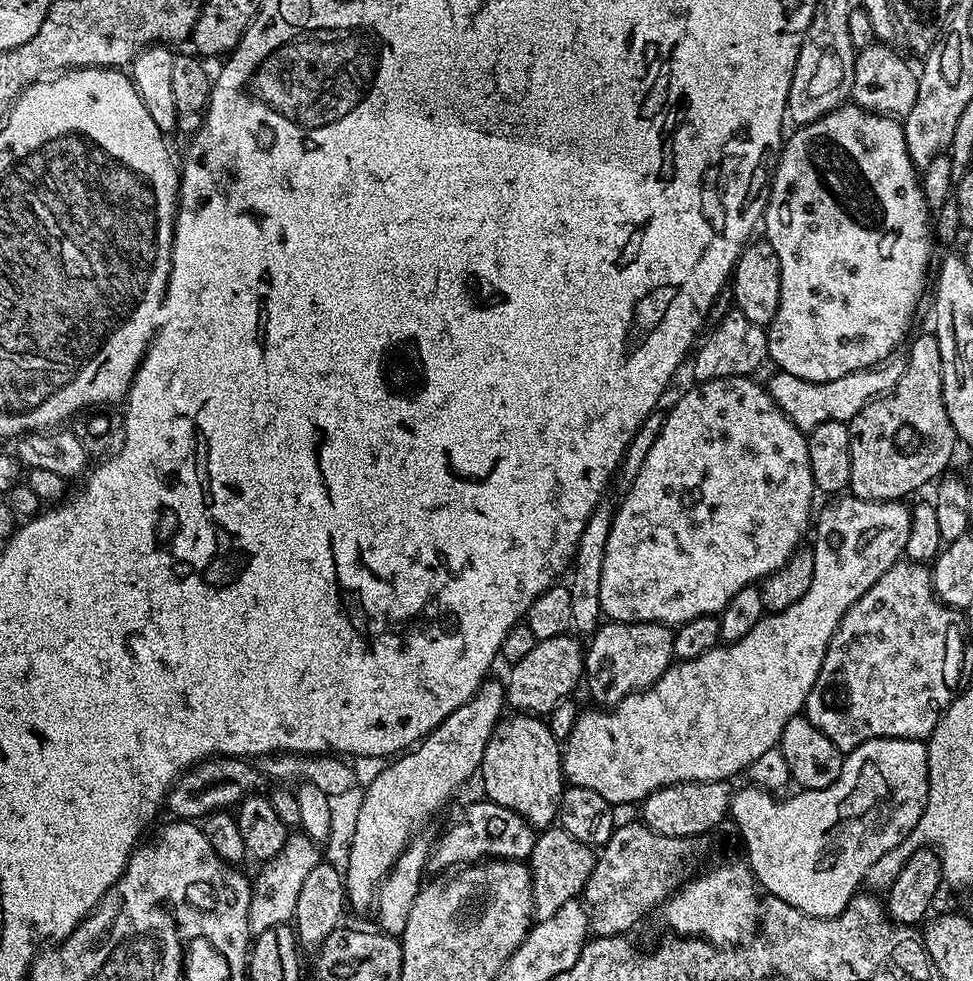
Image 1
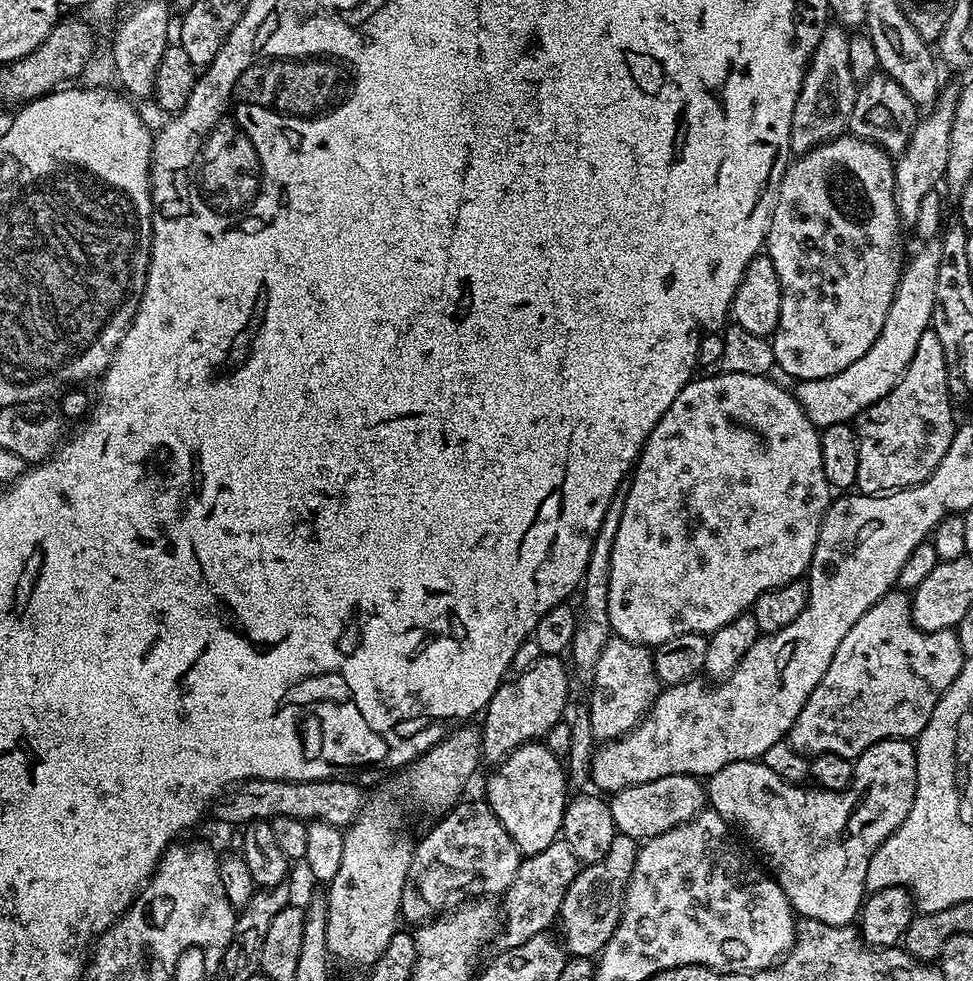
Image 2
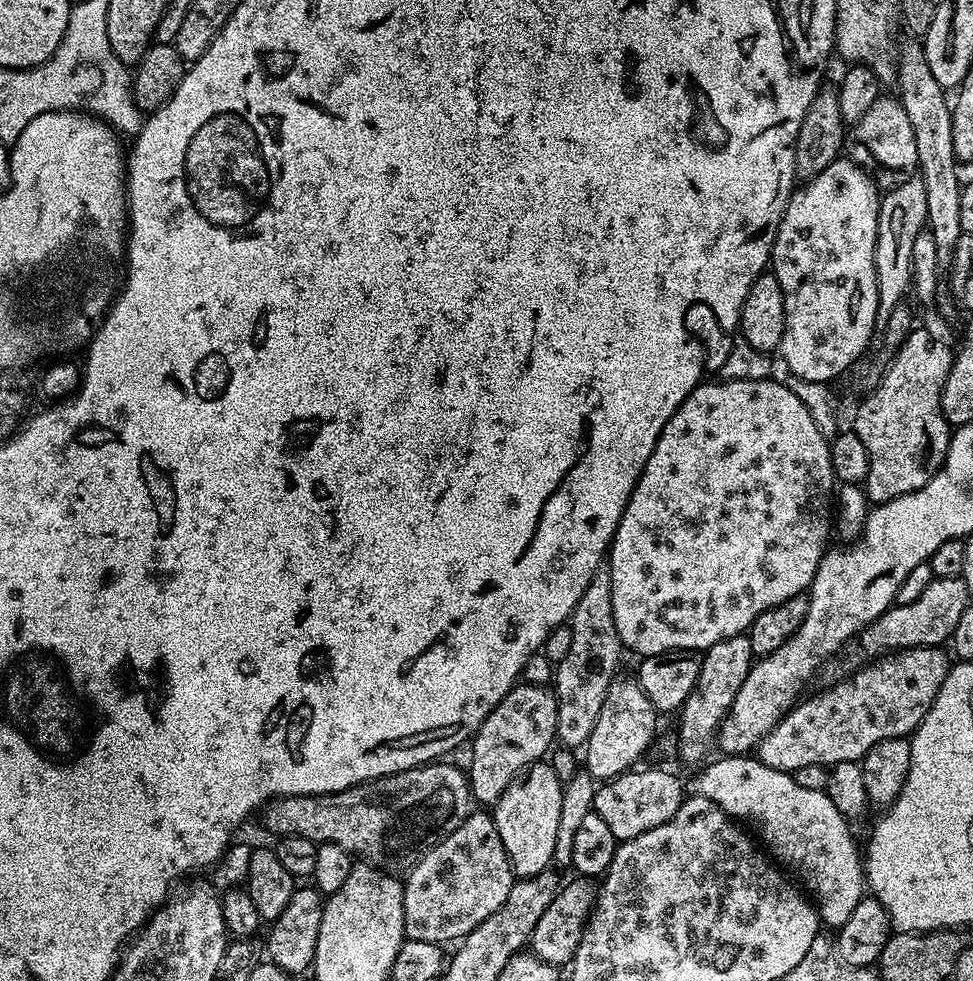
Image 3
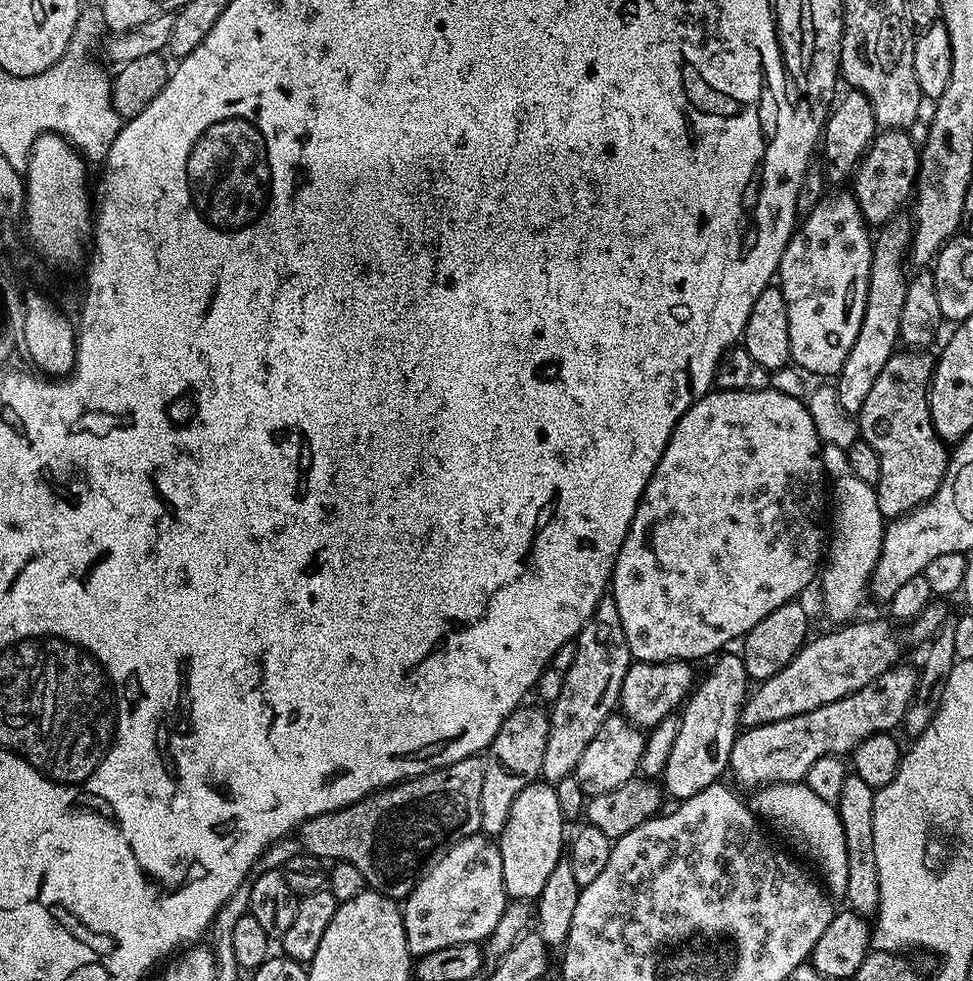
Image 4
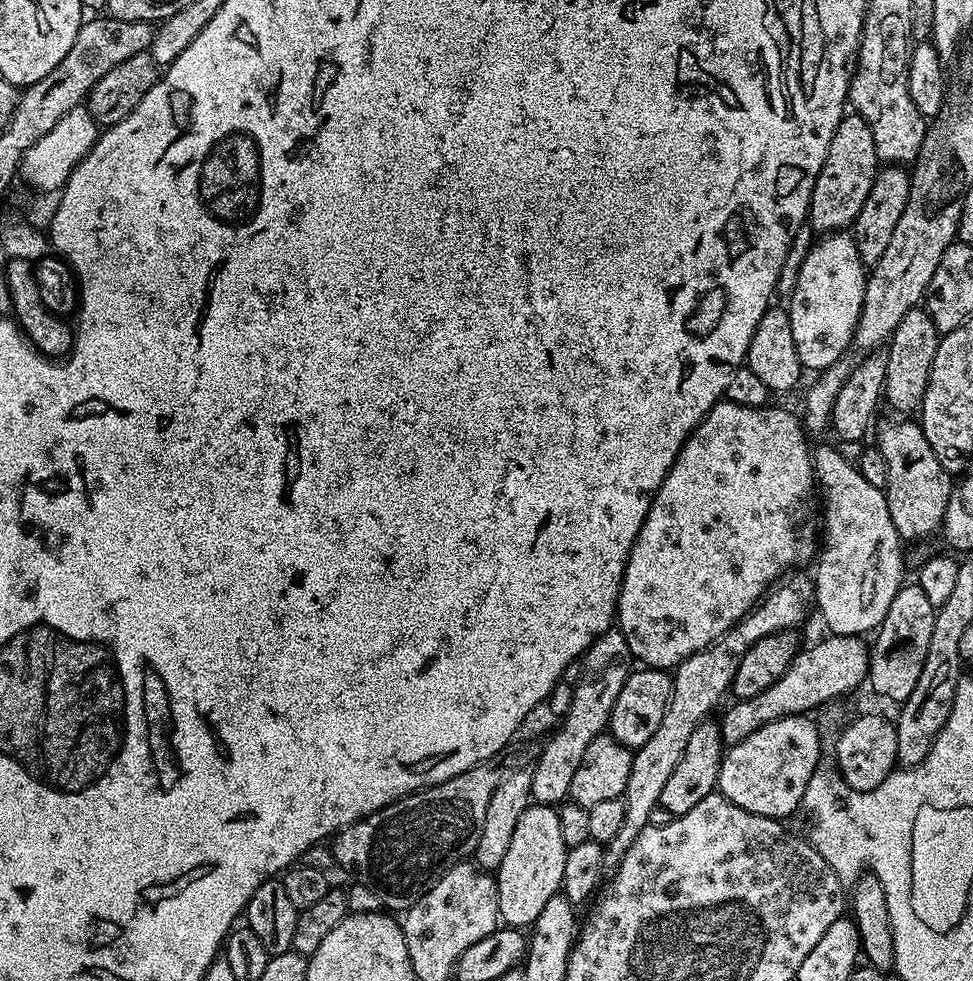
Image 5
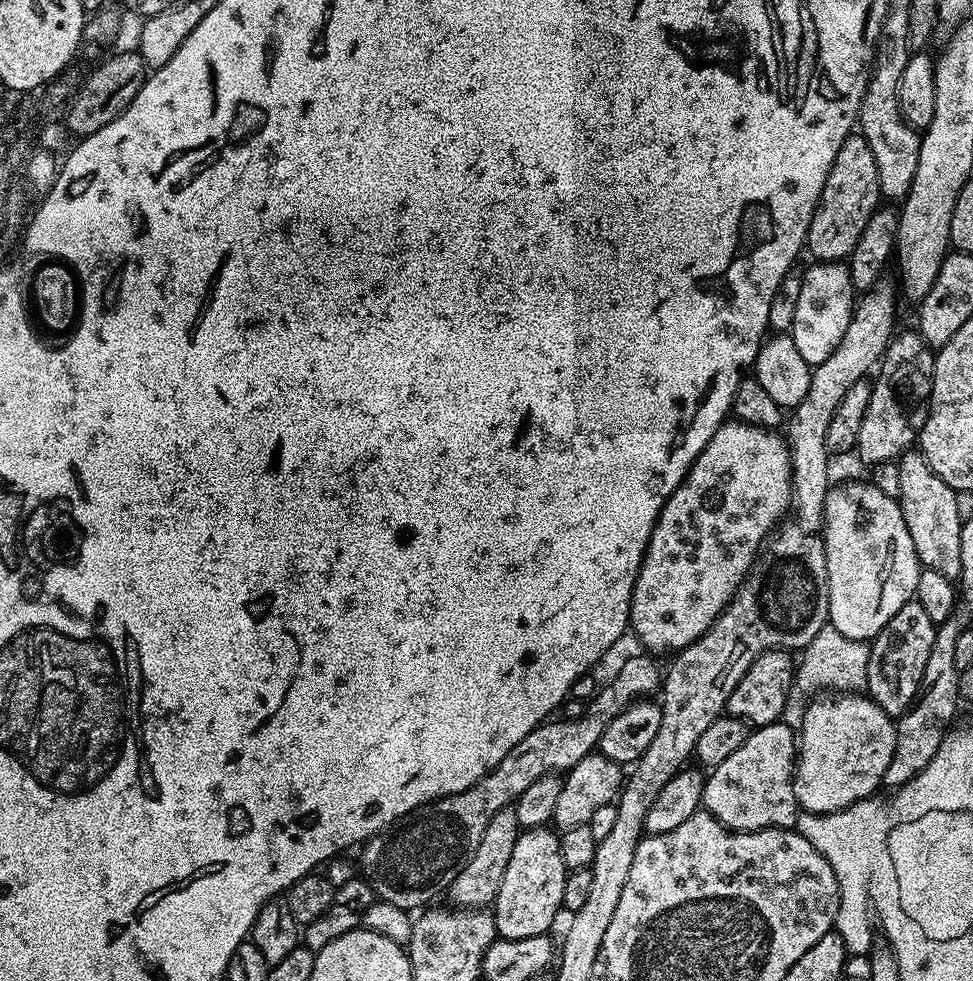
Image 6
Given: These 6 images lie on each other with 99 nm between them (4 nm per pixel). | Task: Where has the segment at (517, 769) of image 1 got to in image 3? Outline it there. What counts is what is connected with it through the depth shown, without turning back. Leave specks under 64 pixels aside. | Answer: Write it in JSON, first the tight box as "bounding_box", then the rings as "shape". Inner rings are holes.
{"bounding_box":[494,762,562,878],"shape":[[[537,762],[523,773],[522,778],[517,778],[513,784],[506,786],[506,790],[502,794],[502,798],[498,798],[498,802],[494,805],[494,819],[496,825],[498,826],[498,838],[502,838],[502,846],[506,850],[508,861],[512,864],[512,871],[517,877],[523,878],[526,876],[533,876],[539,872],[549,871],[550,865],[553,863],[553,856],[555,854],[555,838],[557,837],[558,818],[562,811],[562,796],[562,783],[560,782],[558,775],[556,775],[552,769],[551,765],[548,762]]]}

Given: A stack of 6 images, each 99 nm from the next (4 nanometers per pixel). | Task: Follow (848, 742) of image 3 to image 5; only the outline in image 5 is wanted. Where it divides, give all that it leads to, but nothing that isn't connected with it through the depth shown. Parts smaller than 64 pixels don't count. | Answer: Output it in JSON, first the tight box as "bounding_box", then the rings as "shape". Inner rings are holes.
{"bounding_box":[718,716,820,818],"shape":[[[784,716],[770,722],[746,742],[731,745],[720,762],[718,791],[742,810],[759,816],[785,818],[801,807],[804,791],[819,762],[820,734],[815,719],[803,716]]]}

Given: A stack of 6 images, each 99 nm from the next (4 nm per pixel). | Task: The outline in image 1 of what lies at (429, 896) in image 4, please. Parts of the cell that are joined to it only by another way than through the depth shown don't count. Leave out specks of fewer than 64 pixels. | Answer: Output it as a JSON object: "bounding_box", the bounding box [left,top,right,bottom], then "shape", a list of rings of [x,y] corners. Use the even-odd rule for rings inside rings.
{"bounding_box":[428,798,537,868],"shape":[[[479,798],[460,812],[460,817],[444,832],[444,837],[431,849],[428,868],[467,866],[485,858],[527,861],[534,850],[537,829],[525,822],[514,810],[498,806],[493,800]]]}

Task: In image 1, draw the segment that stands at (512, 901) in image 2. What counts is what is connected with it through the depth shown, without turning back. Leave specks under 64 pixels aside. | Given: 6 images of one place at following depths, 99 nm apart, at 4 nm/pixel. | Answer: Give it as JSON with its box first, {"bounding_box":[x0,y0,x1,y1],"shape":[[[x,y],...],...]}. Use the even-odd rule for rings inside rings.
{"bounding_box":[530,826,597,920],"shape":[[[549,826],[539,833],[530,857],[532,874],[532,911],[536,920],[552,917],[566,902],[577,899],[583,893],[586,882],[596,865],[597,853],[593,845],[578,842],[559,826]]]}

